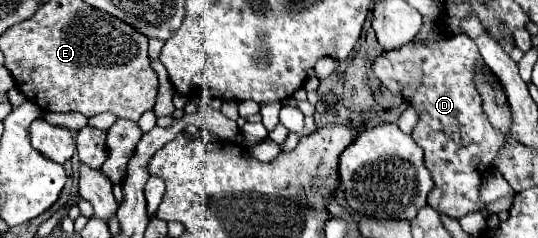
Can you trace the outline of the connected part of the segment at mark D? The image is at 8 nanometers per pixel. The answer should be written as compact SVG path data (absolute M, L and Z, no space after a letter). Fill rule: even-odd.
M466 34L430 42L410 42L400 50L382 52L372 60L374 76L392 94L408 98L410 106L420 114L412 138L424 150L426 168L434 180L428 206L456 220L484 208L480 200L480 176L492 168L504 144L504 132L498 132L490 124L476 90L474 78L482 64L484 60L474 40Z

